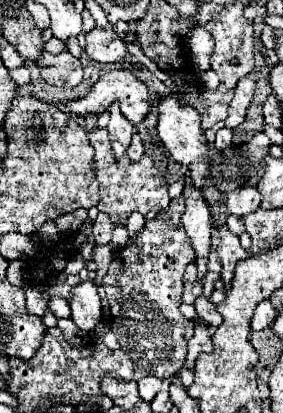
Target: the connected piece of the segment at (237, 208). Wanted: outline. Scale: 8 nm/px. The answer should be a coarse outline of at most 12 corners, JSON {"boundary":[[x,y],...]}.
{"boundary":[[254,185],[226,195],[232,215],[248,215],[262,203]]}

